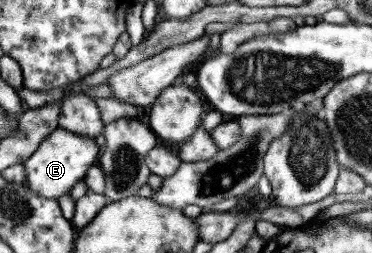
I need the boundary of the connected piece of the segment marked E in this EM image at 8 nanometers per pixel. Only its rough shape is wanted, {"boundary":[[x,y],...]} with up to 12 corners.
{"boundary":[[59,126],[24,163],[26,186],[59,199],[95,165],[97,145]]}

